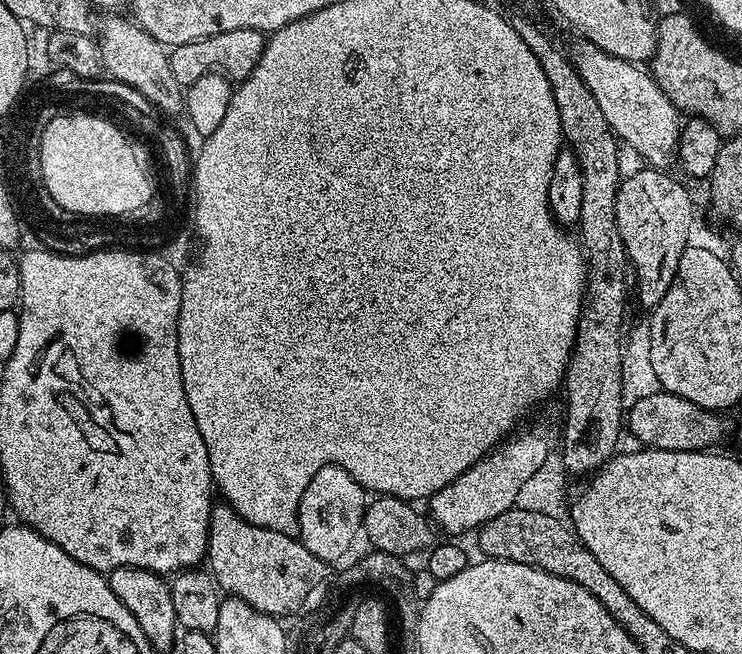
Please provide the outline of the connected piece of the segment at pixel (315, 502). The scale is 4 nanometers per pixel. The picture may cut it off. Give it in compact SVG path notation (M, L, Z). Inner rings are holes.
M327 464L310 478L306 490L300 496L296 510L298 539L306 546L314 558L331 562L340 560L352 548L356 536L362 532L362 517L366 507L366 489L357 480L338 466Z

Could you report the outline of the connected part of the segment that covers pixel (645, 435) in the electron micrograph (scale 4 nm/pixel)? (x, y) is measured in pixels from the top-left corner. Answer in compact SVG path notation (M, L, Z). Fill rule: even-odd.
M655 390L644 394L638 402L634 402L626 412L626 428L632 431L637 445L658 450L674 450L675 452L702 452L712 450L724 436L725 418L719 411L708 411L699 408L694 402L676 397L663 390Z

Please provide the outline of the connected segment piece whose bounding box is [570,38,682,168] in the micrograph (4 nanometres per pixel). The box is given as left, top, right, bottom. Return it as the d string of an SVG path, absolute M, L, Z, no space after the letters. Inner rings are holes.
M576 38L573 41L572 52L570 51L571 64L581 76L582 82L591 90L592 96L596 98L608 127L622 142L624 140L636 150L647 165L655 168L667 167L666 164L673 161L676 145L679 144L682 118L675 106L666 98L664 91L645 69L644 71L640 69L643 67L639 63L614 58L583 38Z

